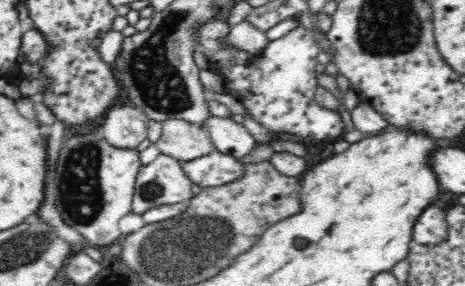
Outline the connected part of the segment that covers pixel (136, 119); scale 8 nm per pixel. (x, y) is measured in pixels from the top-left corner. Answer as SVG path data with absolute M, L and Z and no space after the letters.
M114 105L106 114L100 124L100 135L111 144L113 148L119 150L137 150L139 144L148 139L149 117L142 109L131 107L130 105Z

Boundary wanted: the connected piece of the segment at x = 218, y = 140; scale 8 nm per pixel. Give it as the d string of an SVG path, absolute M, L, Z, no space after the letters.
M206 116L202 126L212 139L214 150L236 158L248 155L256 145L254 137L242 123L228 116Z

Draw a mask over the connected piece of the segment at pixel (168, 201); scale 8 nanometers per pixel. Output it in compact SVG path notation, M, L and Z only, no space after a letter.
M160 154L151 164L142 165L137 172L131 212L141 215L157 206L185 204L192 198L192 185L192 181L182 170L181 161L166 154Z

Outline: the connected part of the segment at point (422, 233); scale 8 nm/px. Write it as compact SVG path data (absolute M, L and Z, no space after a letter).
M430 205L418 217L413 228L413 240L417 245L436 246L447 241L448 225L446 211Z

